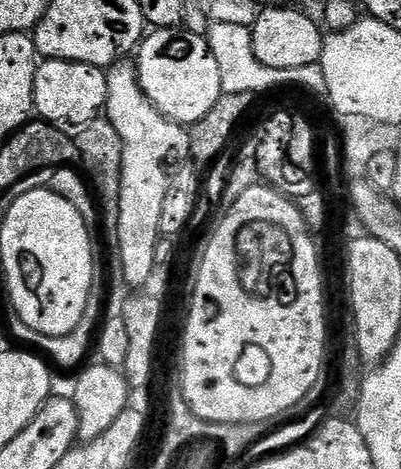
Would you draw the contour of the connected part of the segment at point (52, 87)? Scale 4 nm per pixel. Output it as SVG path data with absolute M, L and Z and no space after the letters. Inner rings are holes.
M55 58L39 61L34 77L34 114L41 121L63 128L81 128L105 111L107 100L108 80L103 67Z

